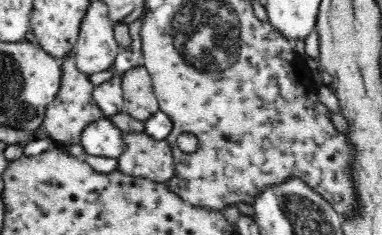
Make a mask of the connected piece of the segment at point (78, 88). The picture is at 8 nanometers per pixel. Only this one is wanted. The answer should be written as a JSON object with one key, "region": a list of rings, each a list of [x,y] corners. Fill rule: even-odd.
{"region":[[[74,50],[62,58],[62,77],[60,79],[57,96],[46,108],[40,134],[50,137],[54,143],[62,145],[76,145],[80,141],[82,130],[93,121],[105,117],[100,106],[93,100],[94,85],[90,82],[88,74],[78,70]]]}

